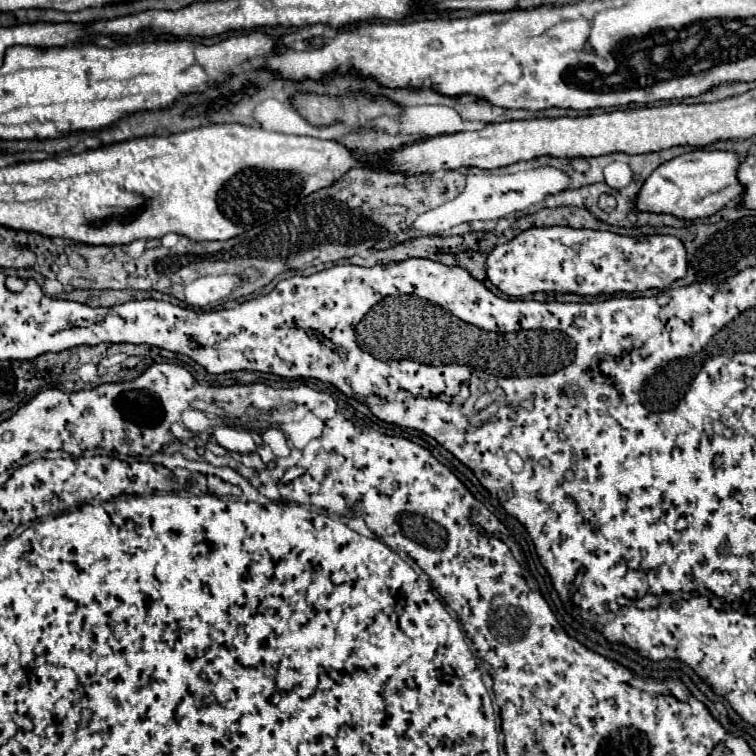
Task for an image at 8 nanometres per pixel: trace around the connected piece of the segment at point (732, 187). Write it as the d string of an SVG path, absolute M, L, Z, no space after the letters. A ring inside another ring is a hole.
M693 149L689 153L683 153L671 161L665 161L649 175L637 197L637 207L641 211L671 213L683 219L711 217L727 203L743 197L745 187L737 179L739 163L741 157L735 151Z

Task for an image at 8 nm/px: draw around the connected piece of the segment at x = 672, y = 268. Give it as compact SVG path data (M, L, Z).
M552 226L552 227L531 227L527 231L523 231L521 235L517 235L515 239L511 239L509 243L497 245L489 257L487 257L487 279L503 293L513 295L513 297L525 297L537 291L545 291L545 293L577 293L577 295L601 295L601 293L633 293L633 291L645 291L645 289L665 289L669 287L673 281L685 277L687 273L687 253L683 243L673 237L673 235L647 235L647 237L627 237L627 235L617 235L611 231L593 231L593 229L573 229L573 227L566 226Z

